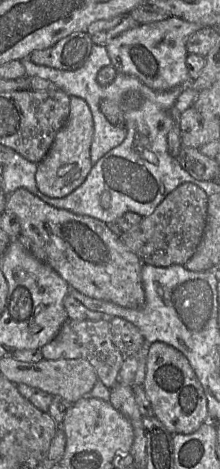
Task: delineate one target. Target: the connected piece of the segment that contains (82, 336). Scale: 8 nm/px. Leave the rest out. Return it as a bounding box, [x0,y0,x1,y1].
[40,318,125,388]

